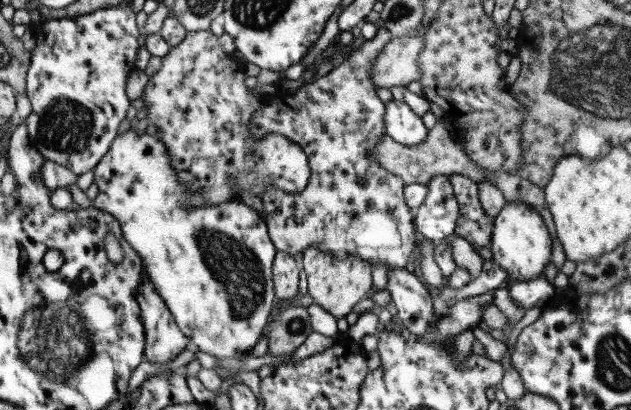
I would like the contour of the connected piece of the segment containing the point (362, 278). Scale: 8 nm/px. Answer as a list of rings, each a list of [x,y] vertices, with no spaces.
[[[314,245],[302,253],[302,269],[306,273],[307,293],[313,303],[332,313],[336,319],[353,317],[354,305],[368,297],[373,286],[372,266],[354,255],[346,255],[344,259],[336,259],[330,253],[320,251]]]

